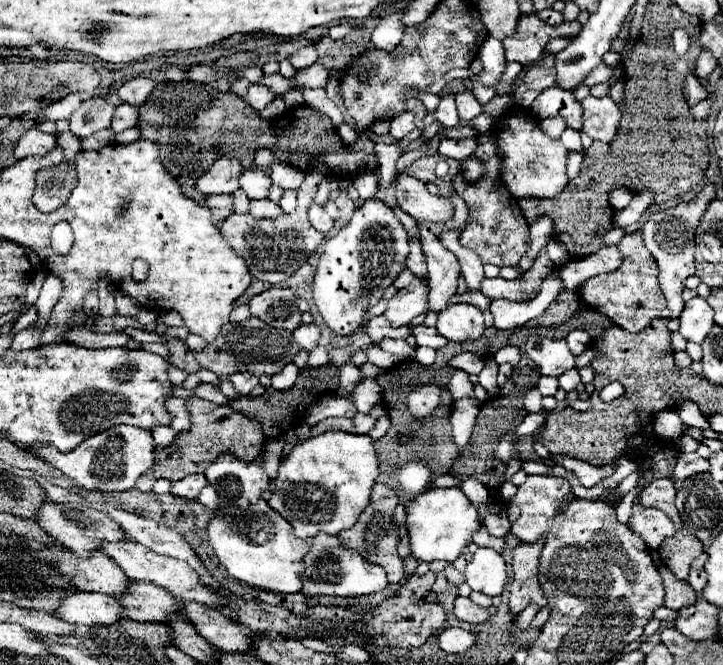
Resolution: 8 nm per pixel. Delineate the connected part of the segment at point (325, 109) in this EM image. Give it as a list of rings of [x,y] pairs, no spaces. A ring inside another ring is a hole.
[[[322,88],[302,90],[304,103],[315,110],[327,115],[338,128],[344,122],[344,117],[339,108],[327,97],[326,91]]]

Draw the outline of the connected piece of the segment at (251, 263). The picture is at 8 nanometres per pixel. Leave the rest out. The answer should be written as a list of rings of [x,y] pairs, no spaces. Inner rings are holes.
[[[305,174],[303,186],[299,190],[299,206],[293,214],[283,214],[279,218],[273,218],[273,220],[271,218],[257,220],[251,214],[231,214],[221,224],[221,234],[231,244],[231,248],[247,262],[251,276],[255,280],[267,280],[271,284],[283,284],[325,242],[325,236],[321,232],[317,232],[307,218],[309,204],[313,202],[313,196],[315,196],[321,180],[323,180],[323,176]]]

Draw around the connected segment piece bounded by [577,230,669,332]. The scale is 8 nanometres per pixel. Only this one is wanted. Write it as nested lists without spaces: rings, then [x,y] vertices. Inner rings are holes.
[[[635,230],[631,234],[625,234],[621,242],[617,244],[619,252],[623,254],[623,262],[617,270],[593,276],[585,280],[579,288],[579,300],[597,312],[603,312],[609,316],[617,326],[629,330],[629,332],[639,332],[649,324],[653,318],[667,318],[669,310],[665,304],[665,294],[661,292],[661,284],[657,280],[657,264],[649,250],[643,244],[643,234],[641,230]]]

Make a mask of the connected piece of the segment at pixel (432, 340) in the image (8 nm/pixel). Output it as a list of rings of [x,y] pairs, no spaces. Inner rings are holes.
[[[415,326],[411,328],[413,336],[417,338],[417,344],[419,346],[427,346],[427,348],[433,348],[433,350],[439,350],[447,344],[445,336],[441,336],[435,328],[427,328],[427,326]]]

